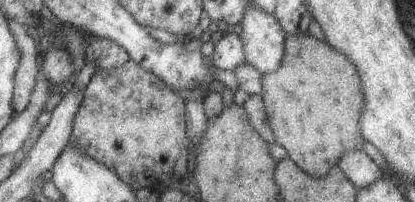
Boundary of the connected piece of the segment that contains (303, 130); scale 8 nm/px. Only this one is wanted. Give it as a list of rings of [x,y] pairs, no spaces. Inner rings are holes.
[[[286,35],[280,65],[275,71],[263,73],[260,77],[259,97],[274,143],[283,147],[286,157],[306,175],[323,178],[330,168],[338,163],[341,154],[348,150],[361,149],[364,140],[357,129],[357,117],[362,109],[360,82],[355,77],[355,69],[349,59],[329,47],[325,41],[317,41],[311,35]]]

